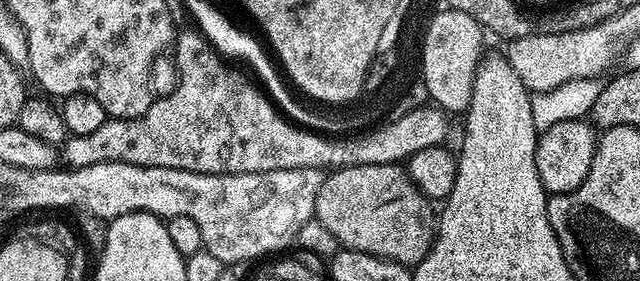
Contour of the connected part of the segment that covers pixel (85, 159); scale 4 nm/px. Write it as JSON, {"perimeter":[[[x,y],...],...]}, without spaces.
{"perimeter":[[[192,28],[192,30],[187,29],[184,31],[183,34],[180,35],[180,37],[178,34],[178,36],[174,38],[173,50],[174,49],[175,49],[175,65],[177,68],[179,68],[179,82],[177,82],[176,85],[172,87],[171,93],[165,94],[164,97],[156,96],[154,100],[152,100],[151,106],[149,107],[149,111],[146,113],[144,117],[134,117],[133,119],[129,119],[128,121],[122,119],[108,119],[104,125],[102,125],[101,127],[97,127],[97,131],[93,131],[93,135],[81,135],[80,137],[68,136],[66,138],[65,144],[62,146],[61,153],[62,156],[63,153],[65,156],[67,156],[66,164],[70,166],[70,168],[76,169],[77,167],[89,167],[93,163],[105,163],[106,161],[120,161],[121,163],[133,163],[134,165],[144,165],[145,167],[173,167],[174,169],[184,169],[185,171],[193,171],[194,173],[260,173],[261,171],[285,171],[286,169],[300,169],[301,167],[313,167],[314,169],[324,170],[326,167],[342,167],[344,165],[394,165],[396,163],[406,162],[417,151],[425,151],[425,147],[442,145],[444,144],[444,142],[448,140],[446,138],[447,120],[449,120],[448,114],[444,112],[444,110],[438,107],[422,107],[418,109],[413,109],[403,116],[396,116],[394,119],[391,119],[393,121],[389,122],[388,125],[380,124],[378,127],[375,127],[375,128],[380,127],[380,129],[375,129],[372,131],[372,133],[365,134],[364,137],[355,137],[352,139],[352,141],[337,141],[341,139],[332,139],[330,136],[320,135],[318,132],[312,131],[308,128],[300,127],[298,124],[292,123],[290,120],[288,120],[288,118],[284,116],[284,114],[280,112],[280,110],[277,108],[276,104],[271,99],[271,97],[269,97],[268,94],[264,92],[264,90],[260,88],[260,86],[256,84],[255,81],[254,83],[256,86],[254,85],[253,82],[250,81],[249,78],[246,77],[245,74],[242,73],[241,70],[234,69],[234,67],[236,67],[234,64],[228,63],[226,60],[224,60],[224,58],[220,56],[219,51],[214,48],[211,42],[208,41],[207,38],[205,38],[201,32],[196,31],[194,28]]]}

